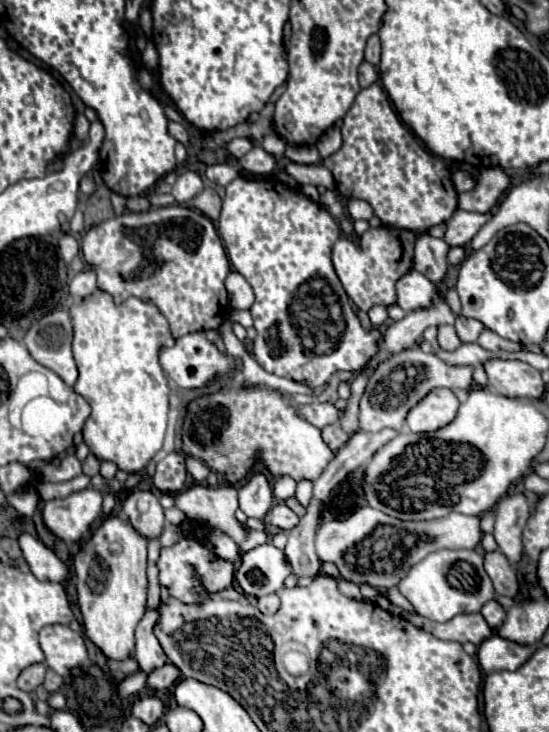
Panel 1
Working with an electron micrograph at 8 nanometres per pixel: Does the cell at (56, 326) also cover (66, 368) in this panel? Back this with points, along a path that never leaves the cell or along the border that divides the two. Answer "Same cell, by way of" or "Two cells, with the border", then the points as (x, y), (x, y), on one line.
Same cell, by way of (66, 347)

